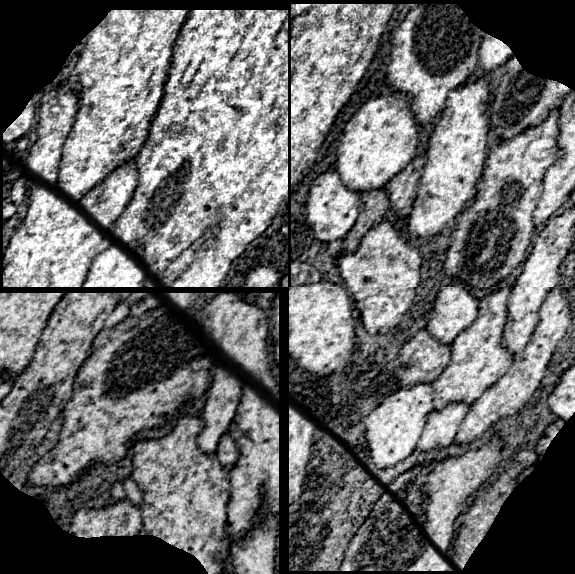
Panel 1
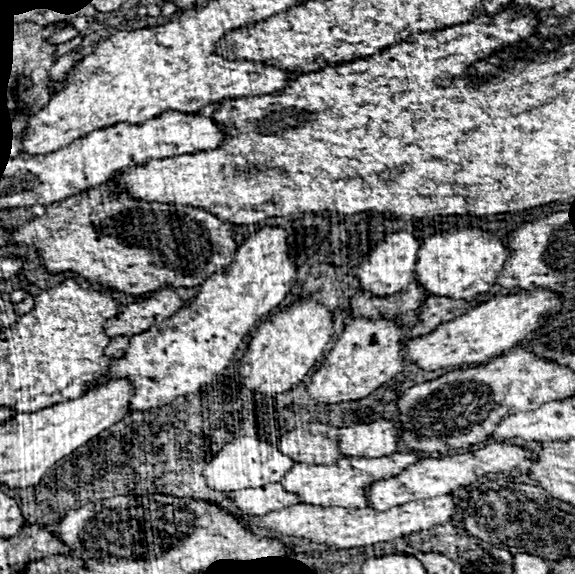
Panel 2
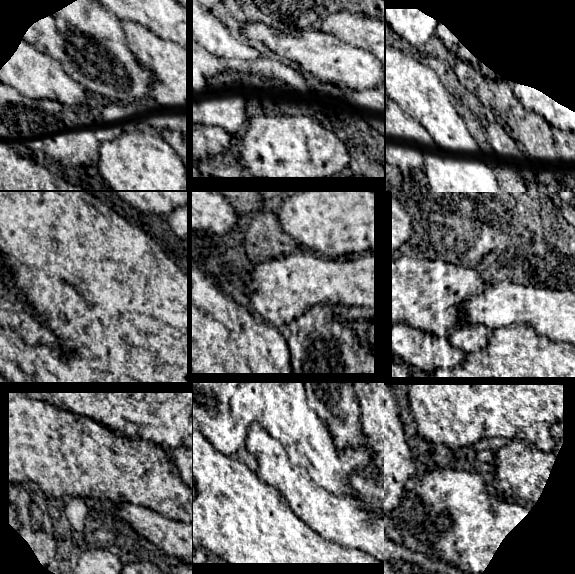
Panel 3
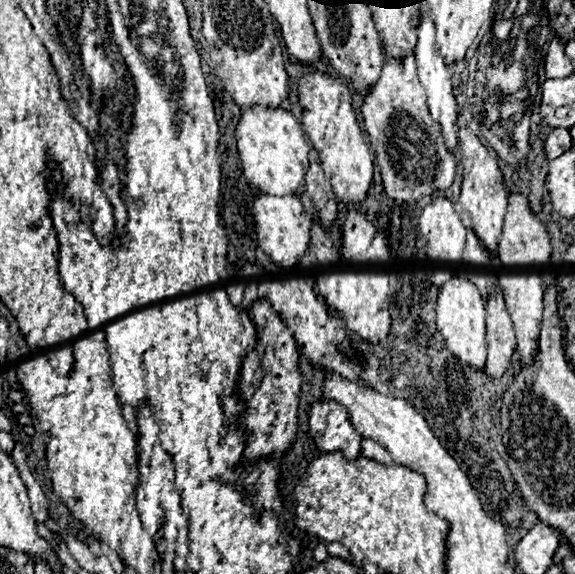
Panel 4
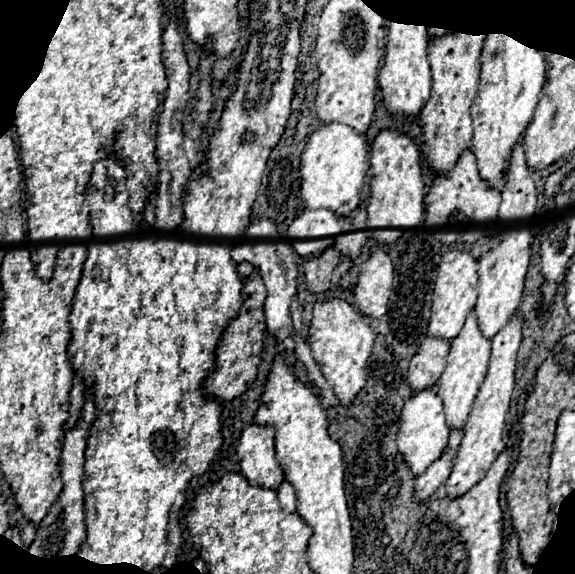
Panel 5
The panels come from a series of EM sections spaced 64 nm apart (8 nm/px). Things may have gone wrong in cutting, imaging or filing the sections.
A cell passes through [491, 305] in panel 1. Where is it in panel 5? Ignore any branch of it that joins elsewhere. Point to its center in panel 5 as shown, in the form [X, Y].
[459, 385]

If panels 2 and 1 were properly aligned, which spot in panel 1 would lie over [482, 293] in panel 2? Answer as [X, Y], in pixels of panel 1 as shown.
[414, 151]

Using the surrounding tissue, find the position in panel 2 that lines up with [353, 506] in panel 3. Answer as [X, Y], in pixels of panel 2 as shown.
[73, 182]

